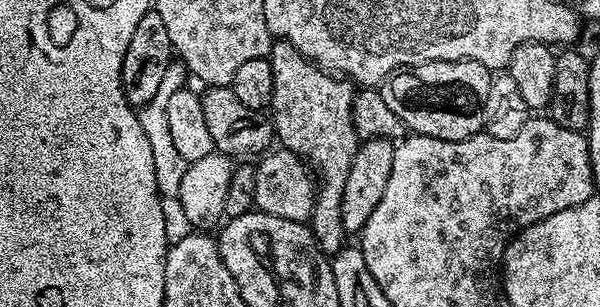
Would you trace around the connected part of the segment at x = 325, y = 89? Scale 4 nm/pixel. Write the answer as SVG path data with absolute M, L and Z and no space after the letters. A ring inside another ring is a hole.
M274 40L268 59L271 75L275 75L275 91L271 95L273 131L284 148L308 162L319 182L313 213L307 224L313 230L313 237L322 253L332 255L339 252L347 241L341 222L341 204L343 183L347 183L347 171L351 171L351 159L359 144L351 119L355 89L346 78L313 64L286 41Z

